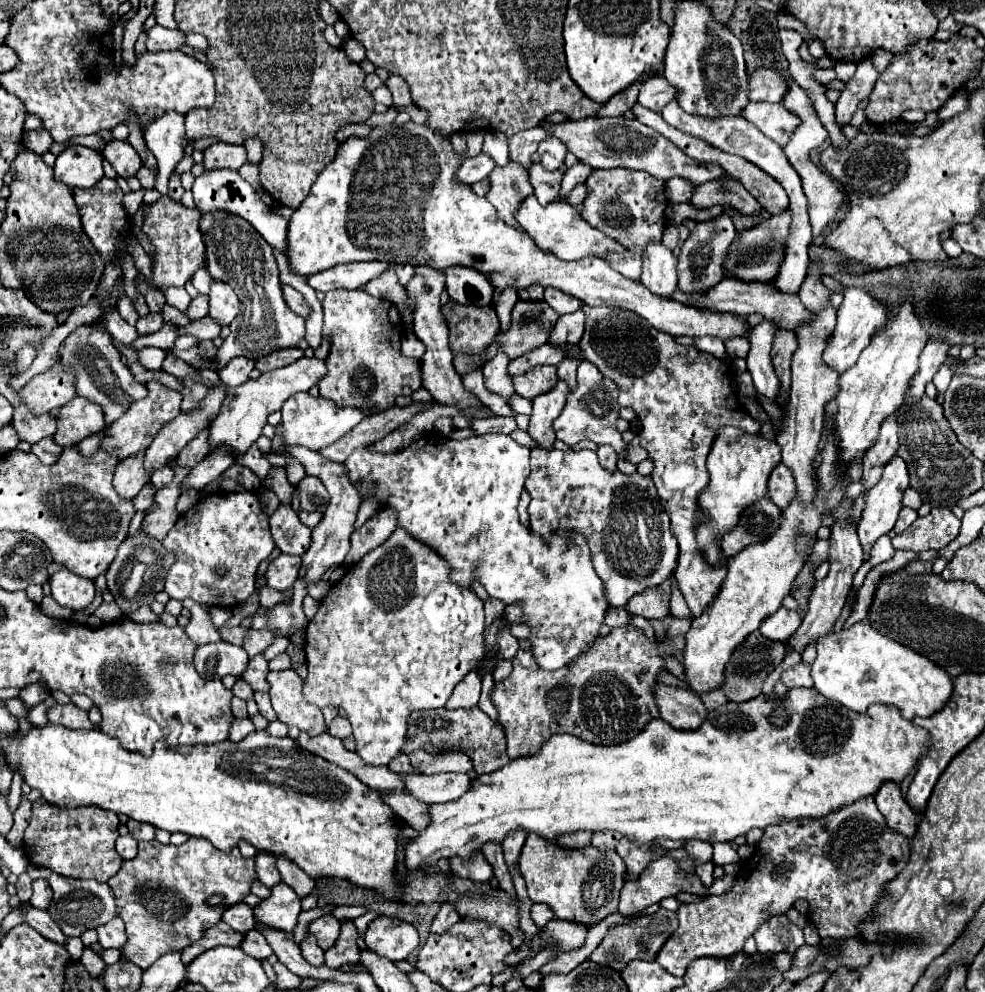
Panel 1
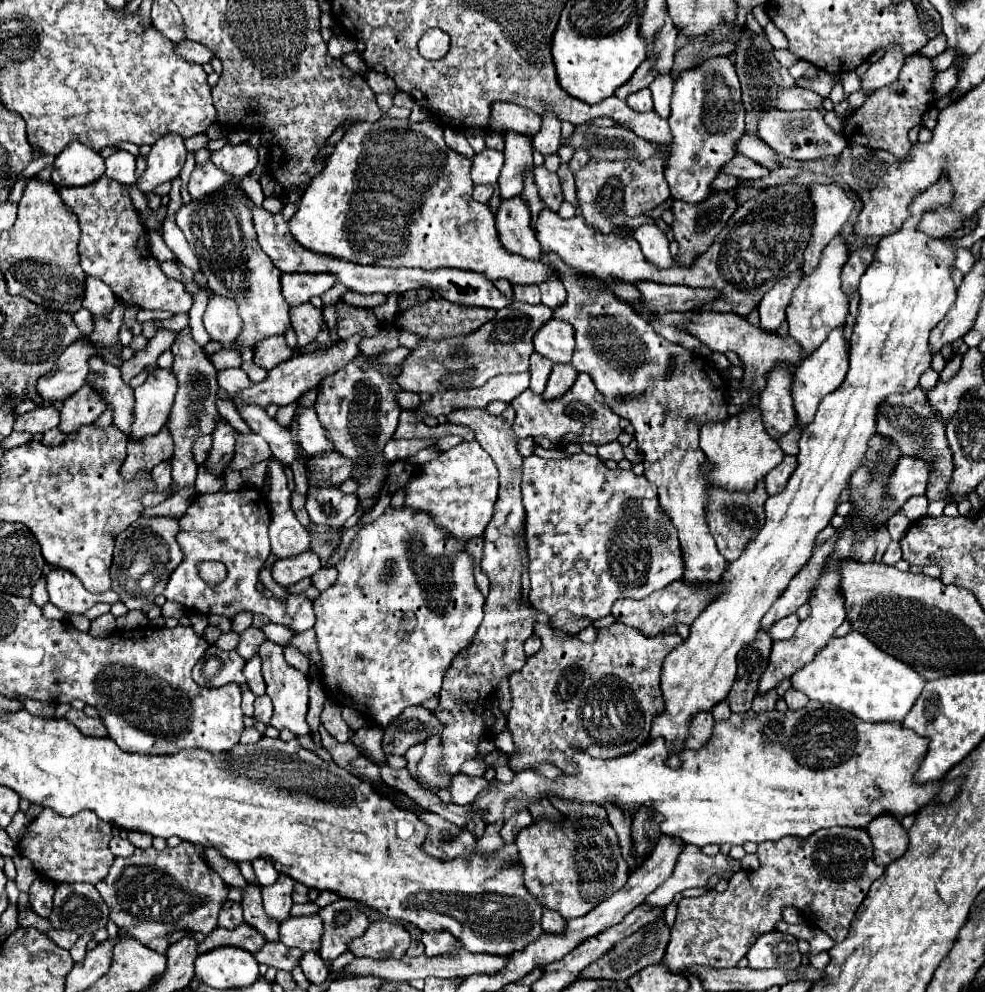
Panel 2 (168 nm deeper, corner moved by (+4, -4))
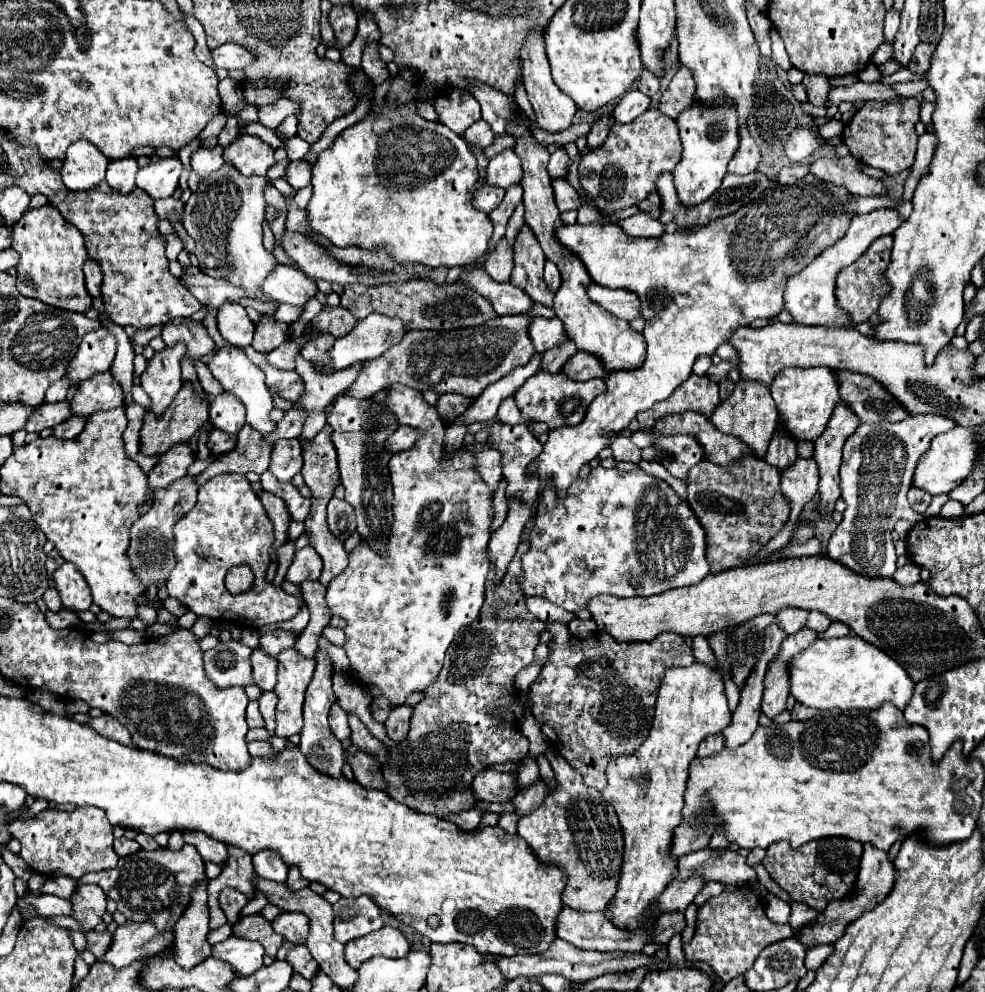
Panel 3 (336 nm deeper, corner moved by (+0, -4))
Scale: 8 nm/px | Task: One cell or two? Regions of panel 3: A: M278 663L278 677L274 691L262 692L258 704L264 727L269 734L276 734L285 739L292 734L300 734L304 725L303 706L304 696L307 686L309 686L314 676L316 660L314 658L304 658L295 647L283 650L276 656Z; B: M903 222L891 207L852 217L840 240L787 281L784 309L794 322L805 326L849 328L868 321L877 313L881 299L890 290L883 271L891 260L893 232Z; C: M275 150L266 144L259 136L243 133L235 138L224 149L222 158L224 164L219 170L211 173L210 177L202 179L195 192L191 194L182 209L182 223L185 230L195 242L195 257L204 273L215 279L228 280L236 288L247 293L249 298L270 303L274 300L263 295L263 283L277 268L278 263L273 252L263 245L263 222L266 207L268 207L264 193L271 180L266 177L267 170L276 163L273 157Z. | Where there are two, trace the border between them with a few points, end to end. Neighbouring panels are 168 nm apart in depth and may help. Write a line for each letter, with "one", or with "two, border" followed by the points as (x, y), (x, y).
A: two, border (274, 691), (277, 698), (274, 715), (274, 733)
B: two, border (892, 235), (877, 237), (836, 275), (834, 296), (850, 316), (852, 326)
C: two, border (224, 163), (234, 166), (245, 175), (258, 174), (265, 176)

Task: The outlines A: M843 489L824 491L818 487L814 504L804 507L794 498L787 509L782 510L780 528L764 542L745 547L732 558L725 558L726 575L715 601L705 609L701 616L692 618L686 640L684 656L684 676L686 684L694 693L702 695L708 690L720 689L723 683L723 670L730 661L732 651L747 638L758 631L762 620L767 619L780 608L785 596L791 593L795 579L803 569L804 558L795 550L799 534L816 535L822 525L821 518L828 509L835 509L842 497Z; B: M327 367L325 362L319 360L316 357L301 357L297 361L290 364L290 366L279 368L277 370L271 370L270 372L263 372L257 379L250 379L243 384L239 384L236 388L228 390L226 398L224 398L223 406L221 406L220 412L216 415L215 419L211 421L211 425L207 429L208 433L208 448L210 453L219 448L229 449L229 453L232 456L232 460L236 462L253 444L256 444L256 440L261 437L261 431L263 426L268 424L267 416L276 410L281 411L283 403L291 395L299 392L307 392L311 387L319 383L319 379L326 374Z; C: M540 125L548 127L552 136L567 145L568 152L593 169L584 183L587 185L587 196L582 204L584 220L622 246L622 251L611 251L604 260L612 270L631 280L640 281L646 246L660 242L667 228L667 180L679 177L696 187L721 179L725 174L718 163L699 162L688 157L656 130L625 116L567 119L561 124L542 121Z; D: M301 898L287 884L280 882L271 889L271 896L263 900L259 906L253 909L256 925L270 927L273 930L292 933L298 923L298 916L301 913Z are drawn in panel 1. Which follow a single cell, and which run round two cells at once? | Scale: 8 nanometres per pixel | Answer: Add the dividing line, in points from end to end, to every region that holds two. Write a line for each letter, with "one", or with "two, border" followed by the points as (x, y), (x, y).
A: one
B: one
C: two, border (593, 169), (619, 166), (638, 169), (666, 182)
D: one

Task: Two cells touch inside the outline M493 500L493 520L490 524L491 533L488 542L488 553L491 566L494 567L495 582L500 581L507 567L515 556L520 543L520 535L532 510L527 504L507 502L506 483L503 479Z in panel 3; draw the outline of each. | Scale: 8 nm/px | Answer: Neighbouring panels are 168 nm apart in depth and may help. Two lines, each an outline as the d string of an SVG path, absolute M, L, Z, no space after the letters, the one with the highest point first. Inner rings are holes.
M503 479L495 496L492 497L493 500L493 520L490 524L489 532L493 533L495 530L498 530L501 527L502 522L505 521L508 514L508 505L506 498L506 483Z
M510 502L508 514L501 527L491 533L488 542L488 553L491 566L494 567L495 582L500 581L507 567L515 556L520 543L520 535L528 519L531 518L532 510L527 504Z

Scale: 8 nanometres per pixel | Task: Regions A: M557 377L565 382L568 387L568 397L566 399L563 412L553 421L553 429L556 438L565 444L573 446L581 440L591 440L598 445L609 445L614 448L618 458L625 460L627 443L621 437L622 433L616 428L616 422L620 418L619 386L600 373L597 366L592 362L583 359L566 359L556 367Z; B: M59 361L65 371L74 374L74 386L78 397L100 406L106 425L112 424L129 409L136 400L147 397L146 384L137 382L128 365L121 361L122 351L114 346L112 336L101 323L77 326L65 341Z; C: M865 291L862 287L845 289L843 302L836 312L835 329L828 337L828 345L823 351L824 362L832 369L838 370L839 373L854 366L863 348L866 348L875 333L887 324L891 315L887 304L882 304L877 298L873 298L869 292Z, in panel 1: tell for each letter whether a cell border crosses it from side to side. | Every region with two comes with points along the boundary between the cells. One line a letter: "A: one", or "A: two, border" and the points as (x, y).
A: two, border (580, 361), (575, 371), (576, 385), (569, 394)
B: one
C: one

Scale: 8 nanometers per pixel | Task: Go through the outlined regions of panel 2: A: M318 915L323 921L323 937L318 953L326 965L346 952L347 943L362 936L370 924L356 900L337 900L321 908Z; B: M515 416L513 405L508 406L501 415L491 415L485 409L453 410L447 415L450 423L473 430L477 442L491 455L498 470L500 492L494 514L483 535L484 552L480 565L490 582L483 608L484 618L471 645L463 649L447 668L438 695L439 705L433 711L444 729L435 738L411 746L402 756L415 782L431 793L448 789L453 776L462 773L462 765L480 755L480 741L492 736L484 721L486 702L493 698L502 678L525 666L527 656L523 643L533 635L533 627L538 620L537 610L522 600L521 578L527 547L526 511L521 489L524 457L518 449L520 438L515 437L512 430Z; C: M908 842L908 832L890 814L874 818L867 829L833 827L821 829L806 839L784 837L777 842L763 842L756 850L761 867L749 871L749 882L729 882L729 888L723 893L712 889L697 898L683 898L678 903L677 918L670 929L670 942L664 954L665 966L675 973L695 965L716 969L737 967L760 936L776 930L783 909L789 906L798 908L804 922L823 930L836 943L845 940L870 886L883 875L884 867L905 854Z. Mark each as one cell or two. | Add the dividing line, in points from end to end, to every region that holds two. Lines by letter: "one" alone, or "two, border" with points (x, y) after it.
A: one
B: one
C: two, border (866, 829), (870, 838), (871, 856), (883, 867)

